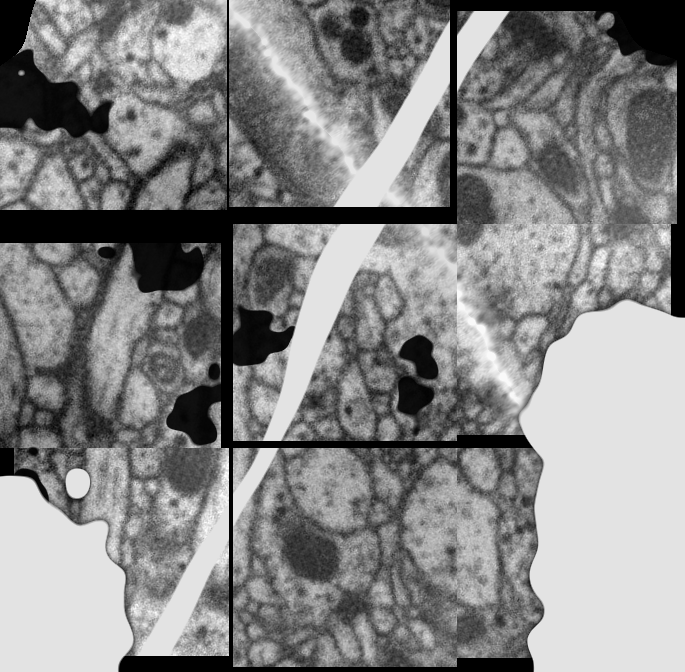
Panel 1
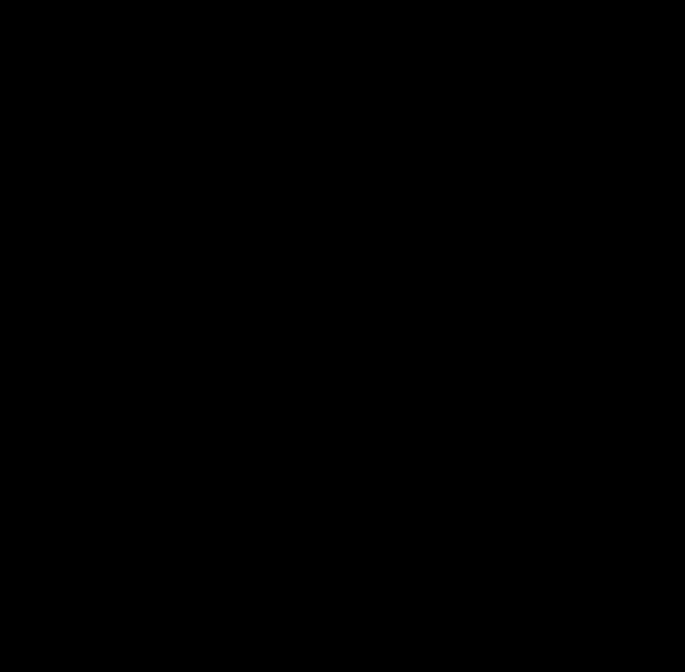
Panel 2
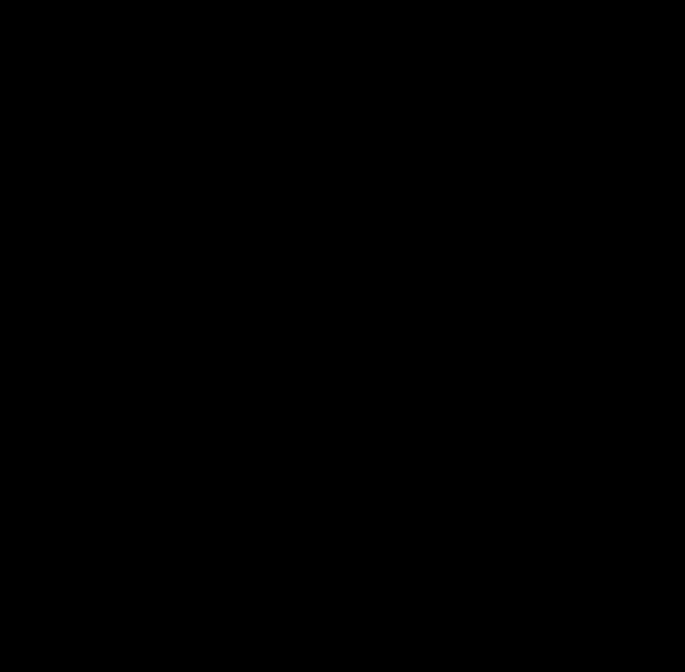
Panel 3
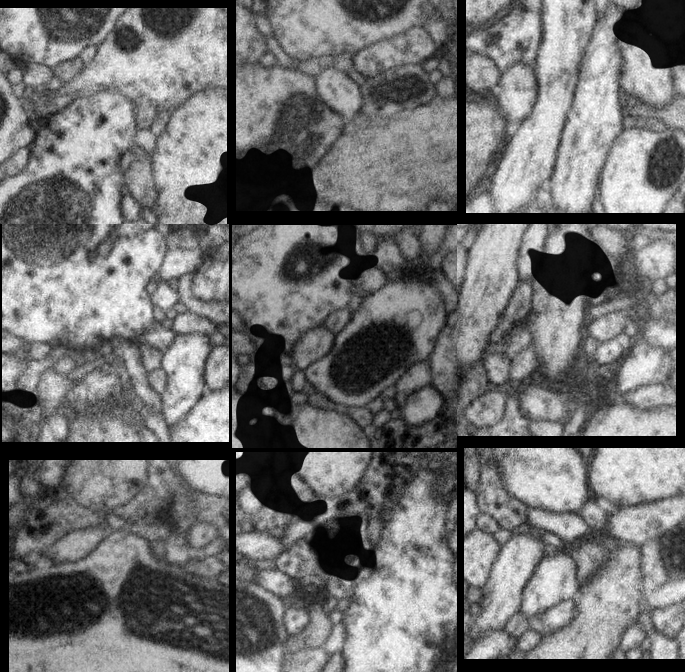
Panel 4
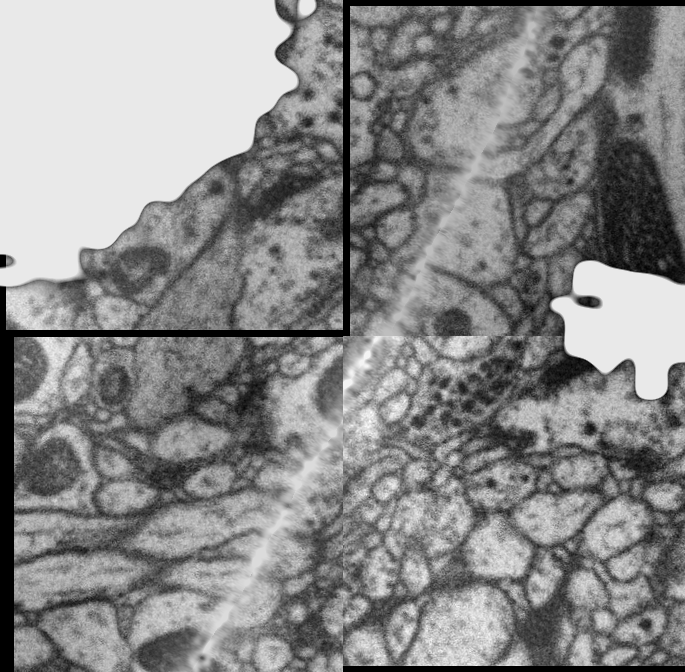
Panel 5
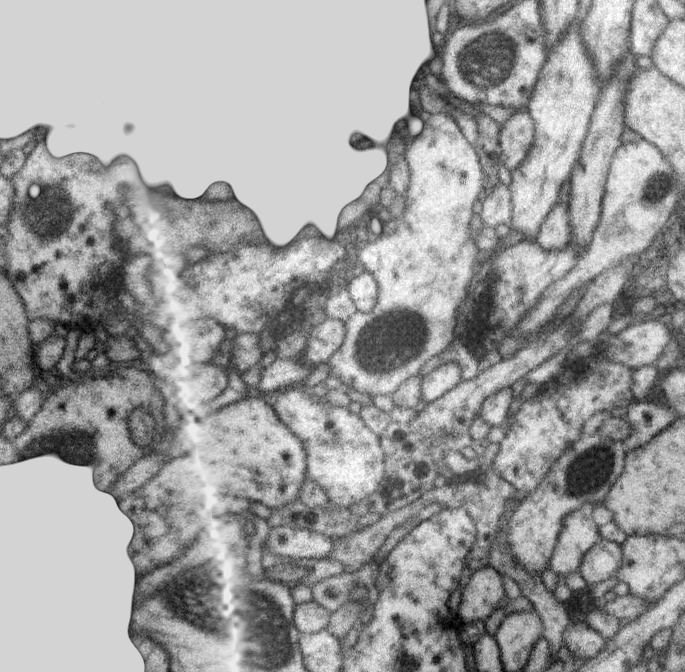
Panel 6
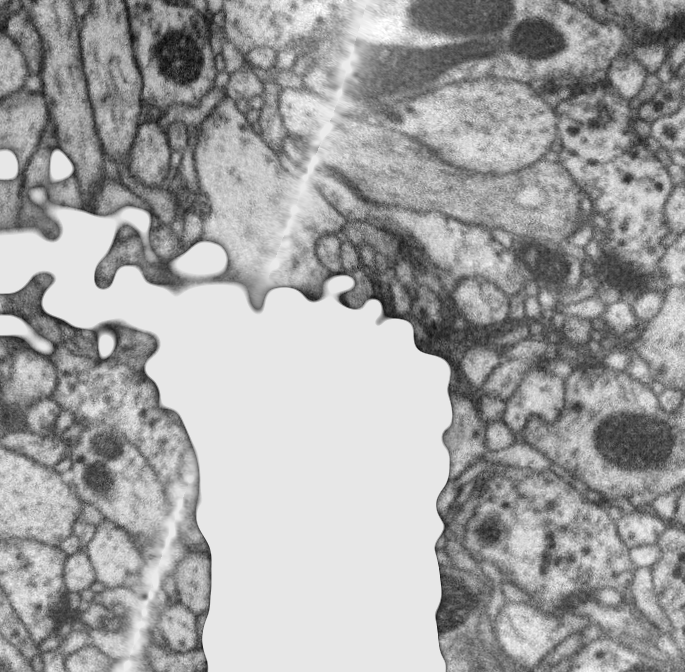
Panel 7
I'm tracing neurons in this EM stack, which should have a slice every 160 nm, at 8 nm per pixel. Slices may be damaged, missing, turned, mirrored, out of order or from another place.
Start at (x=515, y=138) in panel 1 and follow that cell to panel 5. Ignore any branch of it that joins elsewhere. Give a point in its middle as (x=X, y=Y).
(x=117, y=315)

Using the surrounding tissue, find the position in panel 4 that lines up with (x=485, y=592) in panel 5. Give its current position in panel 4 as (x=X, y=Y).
(x=610, y=480)

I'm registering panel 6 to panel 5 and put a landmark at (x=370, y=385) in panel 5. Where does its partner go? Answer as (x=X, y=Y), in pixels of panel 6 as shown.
(x=407, y=374)

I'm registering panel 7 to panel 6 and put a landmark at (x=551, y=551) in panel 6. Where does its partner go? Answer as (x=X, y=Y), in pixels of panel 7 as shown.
(x=139, y=557)

